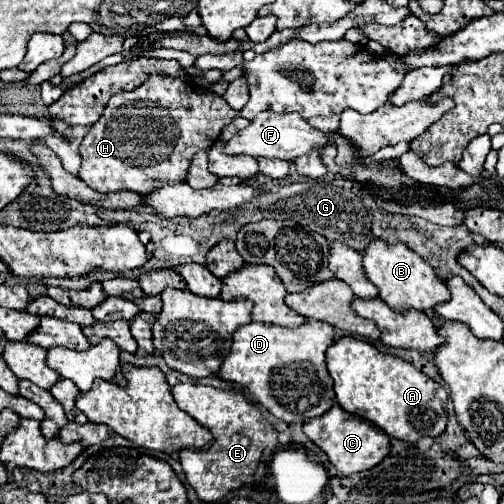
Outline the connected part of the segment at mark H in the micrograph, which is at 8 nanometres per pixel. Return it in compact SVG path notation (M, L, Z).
M153 74L139 88L113 96L105 106L103 116L89 128L79 148L83 156L79 178L97 192L131 190L139 194L163 188L167 184L185 182L193 156L201 150L209 150L215 140L219 140L221 130L233 122L233 116L237 118L239 110L233 110L225 98L213 94L211 90L199 90L185 80Z

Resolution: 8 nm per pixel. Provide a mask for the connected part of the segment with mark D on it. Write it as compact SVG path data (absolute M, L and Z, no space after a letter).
M307 320L295 330L249 322L235 330L229 356L219 368L223 380L249 390L251 400L265 406L275 418L285 422L307 422L327 412L333 402L333 380L327 372L325 350L331 346L335 330L327 322Z

